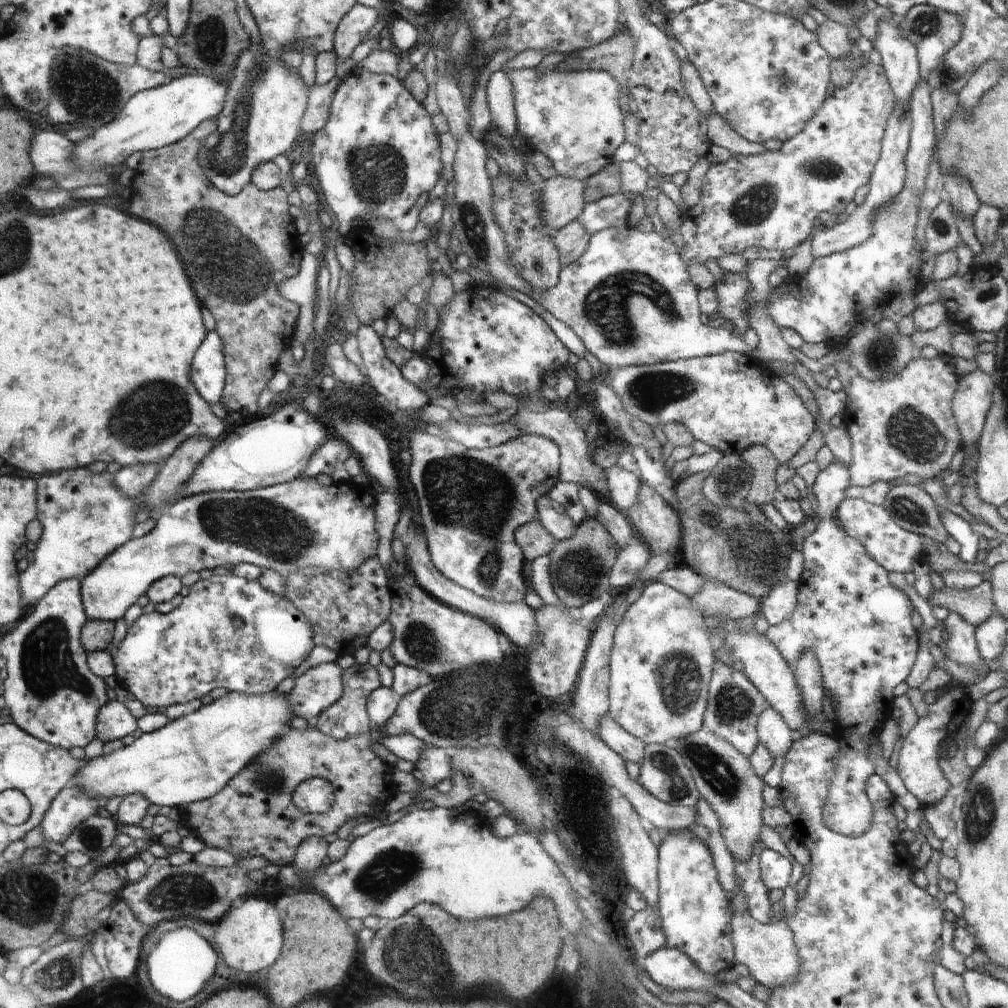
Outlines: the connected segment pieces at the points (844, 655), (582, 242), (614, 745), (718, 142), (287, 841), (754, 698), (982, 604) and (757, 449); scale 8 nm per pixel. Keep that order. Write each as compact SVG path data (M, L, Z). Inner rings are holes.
M840 460L820 472L811 490L818 499L816 514L816 530L804 539L802 552L804 572L798 582L798 604L788 620L769 626L765 636L776 646L780 656L793 665L798 662L804 650L812 650L823 677L823 686L836 698L836 718L832 734L829 735L838 744L838 768L834 770L834 778L830 778L827 787L826 802L822 804L822 818L830 831L845 836L860 836L872 825L872 802L868 799L867 778L875 773L876 764L868 756L866 739L878 740L878 736L894 706L894 688L905 682L916 661L919 646L919 632L911 622L913 606L906 590L896 588L890 582L888 573L878 562L875 562L866 550L854 538L851 538L836 521L836 510L846 488L850 485L849 466Z
M570 222L566 224L564 228L553 234L552 242L556 244L558 248L558 254L560 254L560 266L566 267L568 264L578 260L588 242L590 241L590 234L584 232L584 228L580 226L580 222Z
M608 714L602 716L602 720L598 724L598 734L604 744L614 750L625 763L631 762L642 766L645 745L632 734L628 734L620 724L616 724Z
M717 113L710 114L707 118L707 134L711 145L725 148L732 155L756 156L764 150L762 143L742 138Z
M308 726L304 730L296 730L288 727L284 734L276 740L276 744L260 754L256 760L250 762L245 770L240 770L237 777L224 786L213 798L196 801L183 809L183 824L188 827L194 835L197 835L206 847L214 847L232 852L238 852L247 858L260 856L265 858L268 865L286 866L293 864L297 856L297 850L306 838L335 837L338 828L344 826L348 820L365 816L370 810L370 804L378 798L386 798L388 790L392 788L392 766L386 766L380 758L374 756L370 750L372 740L370 731L360 736L351 738L334 739L318 731L315 726ZM312 777L322 777L334 790L334 804L324 814L302 812L296 808L292 796L294 790Z
M716 661L713 668L711 682L709 683L706 711L703 717L703 727L712 734L726 740L730 746L734 746L742 756L750 757L754 748L758 746L757 722L766 708L766 700L752 684L745 674L724 666Z
M983 581L976 588L968 590L950 590L936 582L926 600L932 607L944 606L962 616L974 628L978 628L996 613L996 606L992 602L991 582Z
M754 444L743 453L742 458L754 470L747 503L774 504L774 494L777 491L775 475L779 466L774 454L766 446Z

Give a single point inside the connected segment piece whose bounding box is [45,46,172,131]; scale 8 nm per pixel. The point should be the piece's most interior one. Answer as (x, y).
(88, 91)

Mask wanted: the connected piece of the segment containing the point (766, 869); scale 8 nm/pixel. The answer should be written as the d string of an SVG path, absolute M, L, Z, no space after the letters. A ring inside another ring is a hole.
M765 849L758 854L761 880L768 891L783 890L788 886L792 862L774 850Z

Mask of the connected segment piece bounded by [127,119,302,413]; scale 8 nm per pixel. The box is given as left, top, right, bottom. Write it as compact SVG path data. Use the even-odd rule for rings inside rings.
M216 120L203 121L182 141L162 149L145 151L134 170L131 196L127 202L130 214L154 222L166 232L170 230L170 238L174 238L174 246L178 246L178 254L182 254L182 262L186 262L186 270L190 270L190 278L194 278L198 294L202 294L202 304L208 306L216 318L215 330L222 340L226 370L220 403L229 412L259 412L256 394L260 394L260 390L272 380L274 372L279 370L278 356L286 348L284 340L294 336L300 306L284 300L278 294L278 284L298 274L302 246L298 242L294 220L288 212L291 206L288 206L286 192L281 187L264 191L250 182L239 194L228 195L216 190L201 174L202 168L196 162L198 148L216 128Z

